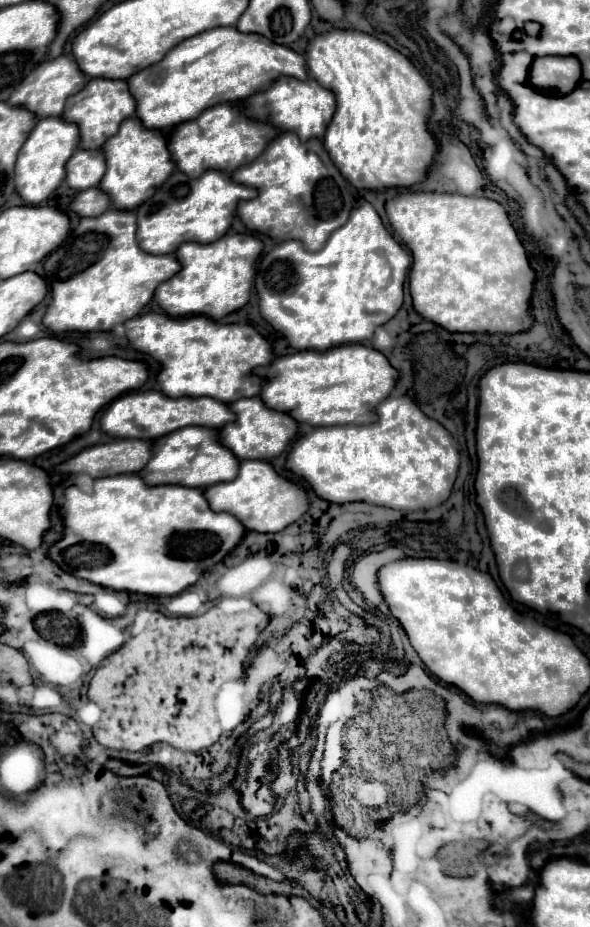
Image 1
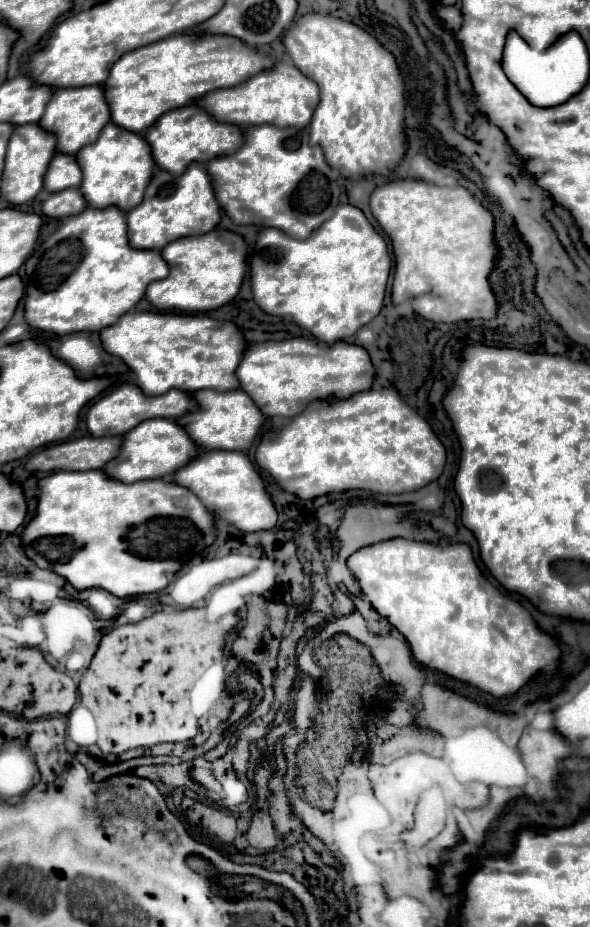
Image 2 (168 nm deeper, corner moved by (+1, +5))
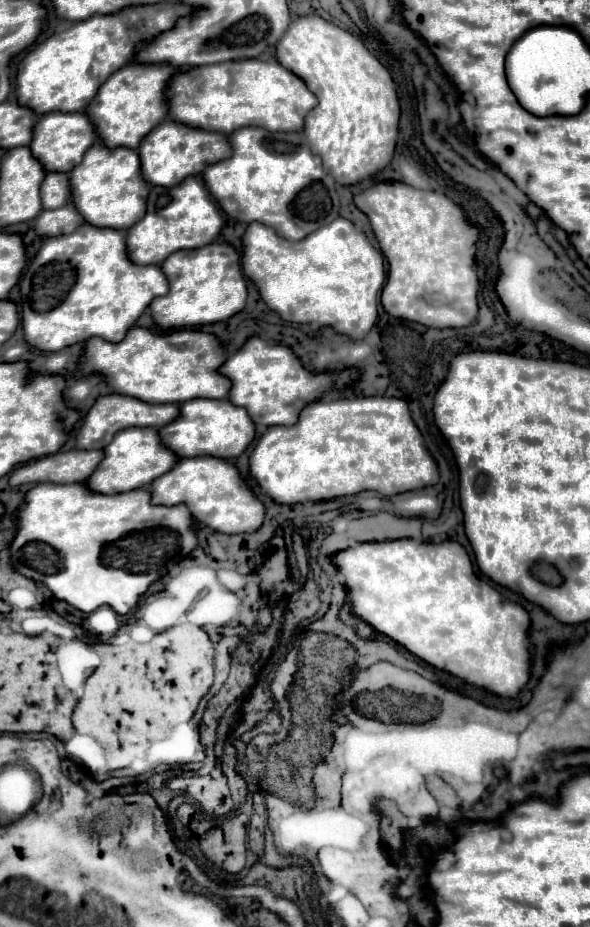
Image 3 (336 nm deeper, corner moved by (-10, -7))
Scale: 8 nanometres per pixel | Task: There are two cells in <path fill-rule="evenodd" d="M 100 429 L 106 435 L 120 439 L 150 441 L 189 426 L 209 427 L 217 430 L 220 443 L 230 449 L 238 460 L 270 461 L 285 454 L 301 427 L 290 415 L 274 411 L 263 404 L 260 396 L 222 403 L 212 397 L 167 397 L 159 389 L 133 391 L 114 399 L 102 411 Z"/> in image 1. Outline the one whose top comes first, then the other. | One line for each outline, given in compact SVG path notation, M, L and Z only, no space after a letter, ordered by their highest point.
M159 389L151 391L133 391L114 399L102 411L100 429L106 435L120 439L138 439L150 441L166 436L177 429L189 426L209 427L217 430L234 421L235 416L226 403L212 397L167 397Z
M260 396L238 399L227 405L235 419L217 429L218 439L238 460L270 461L285 454L301 433L300 425L290 415L266 407Z

